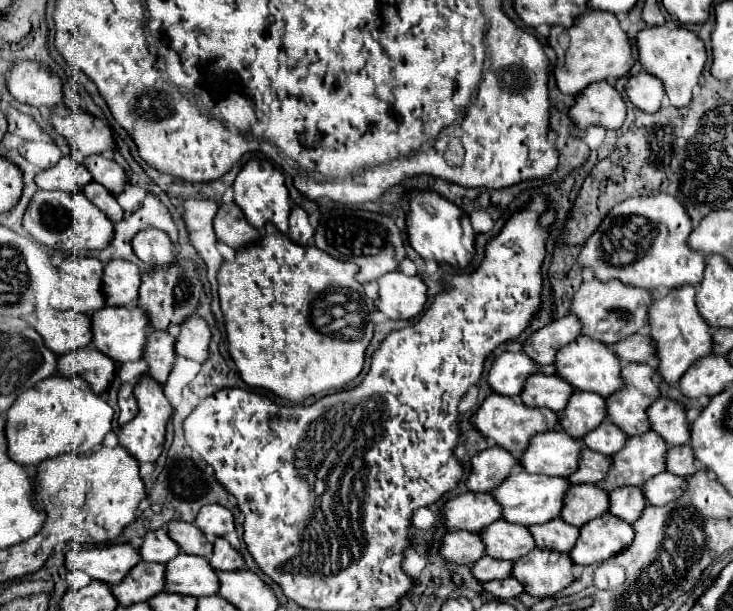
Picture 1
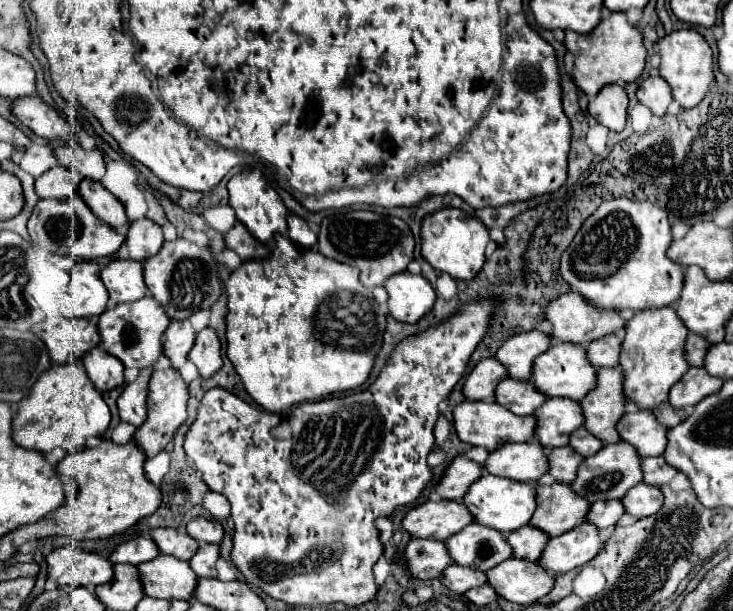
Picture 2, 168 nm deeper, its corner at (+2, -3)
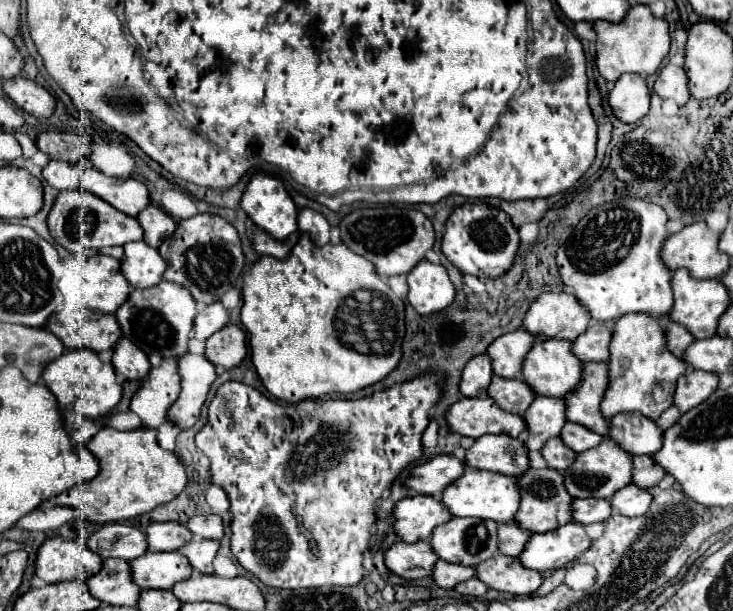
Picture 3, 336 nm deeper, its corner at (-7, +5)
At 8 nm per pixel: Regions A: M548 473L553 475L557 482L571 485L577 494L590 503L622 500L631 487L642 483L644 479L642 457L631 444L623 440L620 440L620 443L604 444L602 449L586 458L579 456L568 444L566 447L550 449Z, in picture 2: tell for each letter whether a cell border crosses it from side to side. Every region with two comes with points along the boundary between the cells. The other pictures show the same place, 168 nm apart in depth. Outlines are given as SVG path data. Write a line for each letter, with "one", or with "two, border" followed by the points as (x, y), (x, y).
A: two, border (584, 458), (578, 466), (575, 478), (571, 484)

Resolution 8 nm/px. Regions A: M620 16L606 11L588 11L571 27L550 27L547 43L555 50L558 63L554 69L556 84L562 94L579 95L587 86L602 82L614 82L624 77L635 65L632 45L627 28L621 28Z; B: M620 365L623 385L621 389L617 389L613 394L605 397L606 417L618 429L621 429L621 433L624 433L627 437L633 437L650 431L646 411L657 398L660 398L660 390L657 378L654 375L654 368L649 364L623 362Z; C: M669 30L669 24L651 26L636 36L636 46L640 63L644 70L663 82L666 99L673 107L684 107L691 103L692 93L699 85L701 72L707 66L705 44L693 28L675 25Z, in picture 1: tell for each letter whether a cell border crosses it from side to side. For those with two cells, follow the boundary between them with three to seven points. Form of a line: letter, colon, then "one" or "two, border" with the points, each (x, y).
A: one
B: one
C: one

